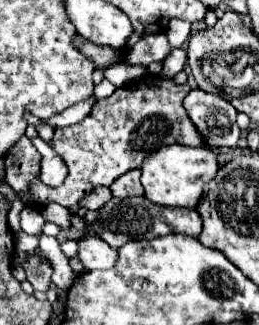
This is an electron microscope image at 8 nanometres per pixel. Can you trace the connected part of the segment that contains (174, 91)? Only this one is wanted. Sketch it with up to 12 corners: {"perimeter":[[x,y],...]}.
{"perimeter":[[173,79],[119,87],[55,129],[67,209],[163,145],[203,147]]}

